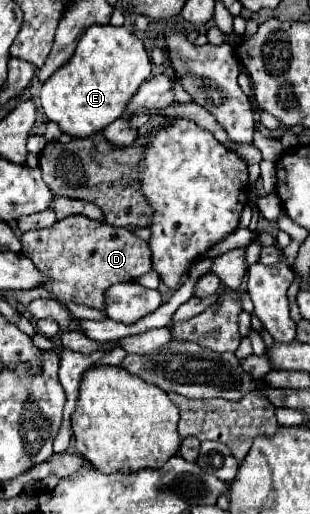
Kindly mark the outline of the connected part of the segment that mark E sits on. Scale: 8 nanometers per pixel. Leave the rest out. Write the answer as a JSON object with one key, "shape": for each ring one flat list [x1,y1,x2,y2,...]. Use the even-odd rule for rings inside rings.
{"shape":[[91,25,81,41,77,43,75,55,69,59,67,65,63,65,55,75,41,87,41,105,49,121,57,123,59,129,71,137,89,137,97,131,103,131,109,123,119,119,125,113,127,103,135,95,137,87,147,81,151,75,151,59,143,47,143,41,137,39,133,33,129,33,125,27,113,27,113,25]]}

